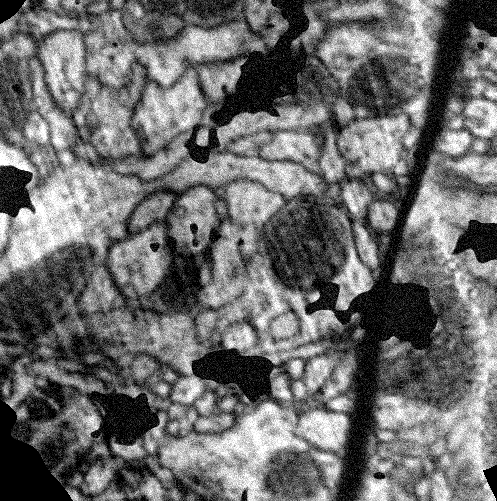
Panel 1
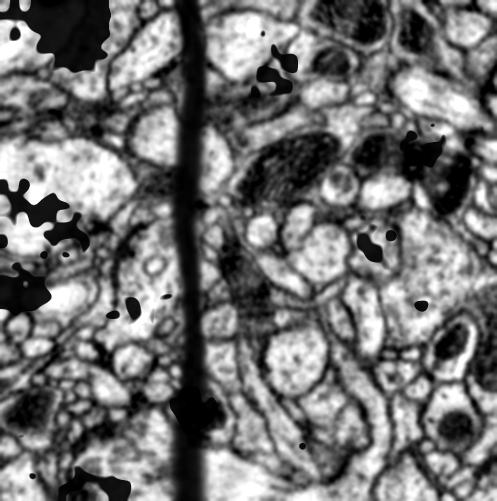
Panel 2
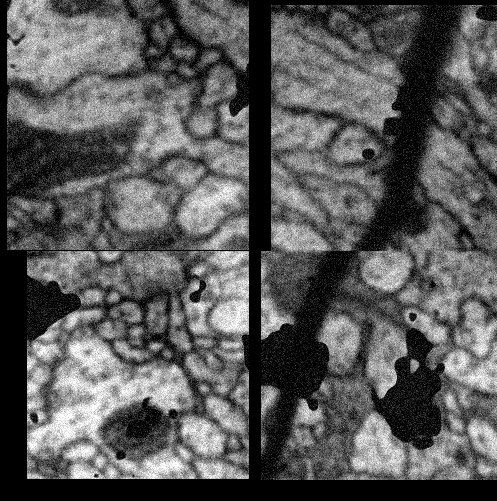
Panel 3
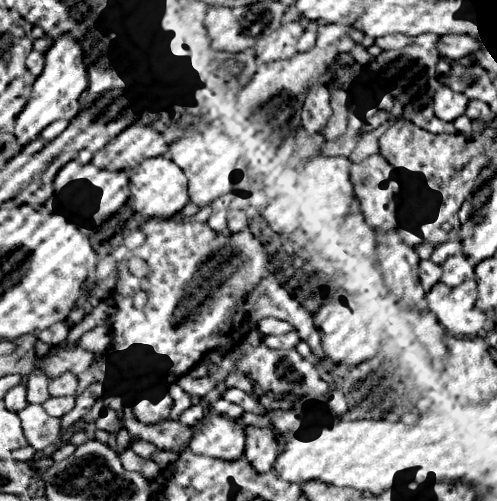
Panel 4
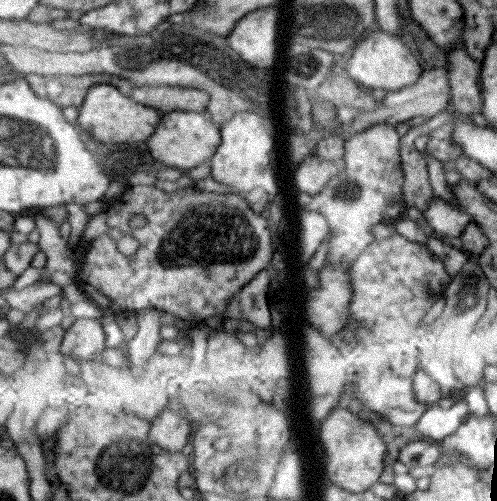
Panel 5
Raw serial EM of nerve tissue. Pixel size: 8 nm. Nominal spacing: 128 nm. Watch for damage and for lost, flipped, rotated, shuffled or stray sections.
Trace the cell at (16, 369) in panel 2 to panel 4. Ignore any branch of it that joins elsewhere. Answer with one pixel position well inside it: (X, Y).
(94, 392)

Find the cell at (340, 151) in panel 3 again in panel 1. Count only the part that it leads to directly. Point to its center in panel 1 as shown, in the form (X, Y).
(220, 78)

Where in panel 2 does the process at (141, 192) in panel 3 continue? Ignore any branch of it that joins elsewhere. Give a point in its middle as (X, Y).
(159, 138)

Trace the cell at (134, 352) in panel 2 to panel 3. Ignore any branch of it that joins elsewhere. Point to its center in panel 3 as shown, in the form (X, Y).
(198, 432)

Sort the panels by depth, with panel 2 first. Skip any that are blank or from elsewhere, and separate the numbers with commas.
2, 4, 5, 1, 3

